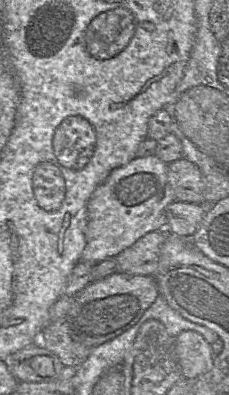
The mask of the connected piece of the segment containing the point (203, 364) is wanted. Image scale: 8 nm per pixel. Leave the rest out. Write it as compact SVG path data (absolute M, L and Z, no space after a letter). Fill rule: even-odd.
M192 330L181 332L175 340L175 354L182 378L196 379L212 368L211 344Z

